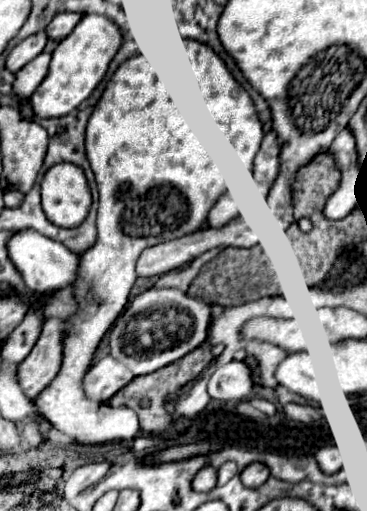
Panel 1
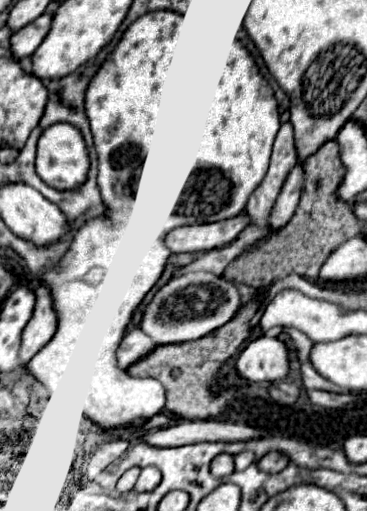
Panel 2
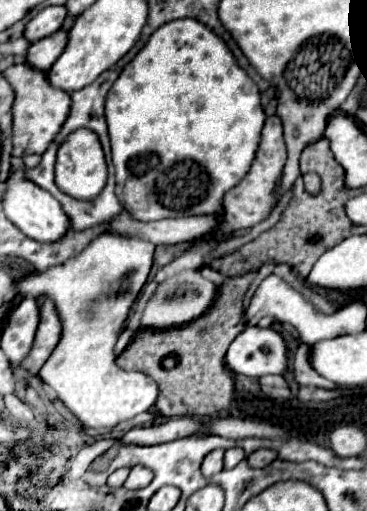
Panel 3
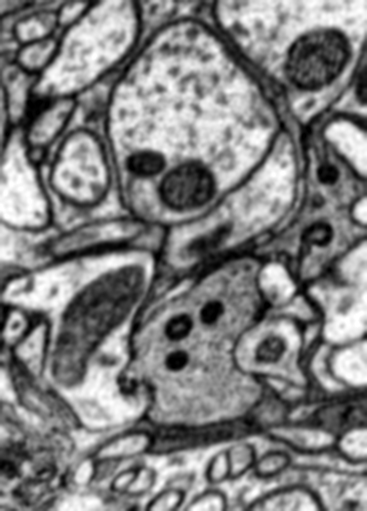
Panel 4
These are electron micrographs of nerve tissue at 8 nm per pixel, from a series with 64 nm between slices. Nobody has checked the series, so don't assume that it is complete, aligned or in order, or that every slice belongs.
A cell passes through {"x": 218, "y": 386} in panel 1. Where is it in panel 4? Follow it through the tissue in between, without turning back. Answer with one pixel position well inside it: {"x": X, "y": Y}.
{"x": 273, "y": 347}

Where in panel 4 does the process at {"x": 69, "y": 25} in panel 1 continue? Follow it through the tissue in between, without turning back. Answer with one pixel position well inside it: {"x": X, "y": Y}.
{"x": 71, "y": 12}

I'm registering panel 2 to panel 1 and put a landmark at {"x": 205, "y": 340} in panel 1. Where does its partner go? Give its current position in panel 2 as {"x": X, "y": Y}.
{"x": 237, "y": 318}

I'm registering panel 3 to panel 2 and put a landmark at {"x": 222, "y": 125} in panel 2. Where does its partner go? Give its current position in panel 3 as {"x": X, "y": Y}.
{"x": 197, "y": 114}

